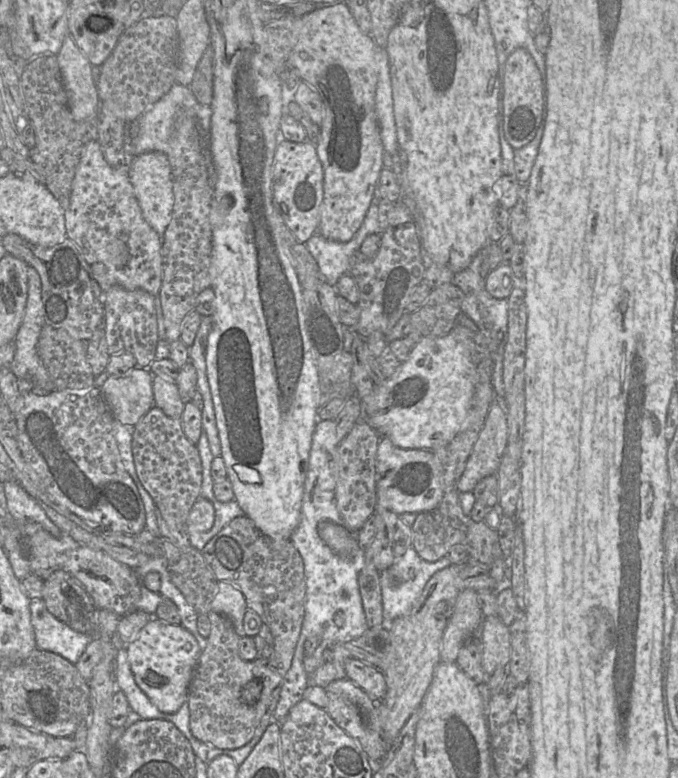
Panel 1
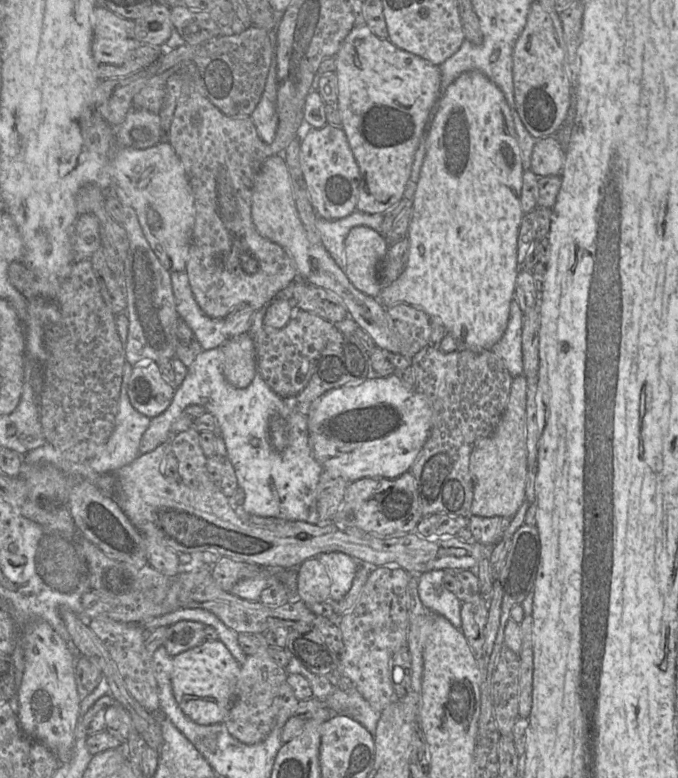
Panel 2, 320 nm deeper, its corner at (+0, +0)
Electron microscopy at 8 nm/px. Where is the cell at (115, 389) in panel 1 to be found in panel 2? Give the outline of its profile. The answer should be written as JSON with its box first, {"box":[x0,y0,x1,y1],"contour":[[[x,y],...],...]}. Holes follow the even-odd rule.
{"box":[139,401,182,455],"contour":[[[171,401],[164,412],[151,419],[149,427],[140,441],[139,451],[141,455],[154,450],[161,443],[169,440],[171,426],[182,414],[182,411],[178,410],[180,407],[178,405]]]}

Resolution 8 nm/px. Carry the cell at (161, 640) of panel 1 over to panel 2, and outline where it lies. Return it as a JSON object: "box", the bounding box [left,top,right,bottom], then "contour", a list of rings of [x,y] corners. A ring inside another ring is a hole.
{"box":[172,640,240,725],"contour":[[[205,640],[200,645],[172,657],[174,697],[193,722],[201,725],[223,723],[236,697],[240,664],[220,640]]]}

